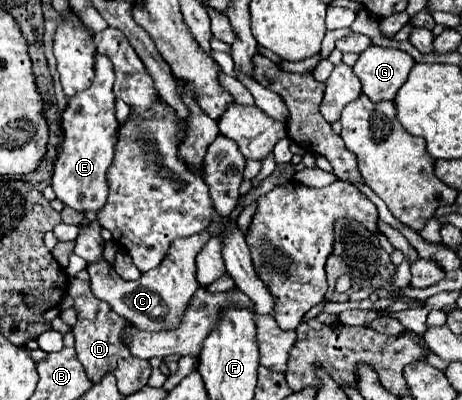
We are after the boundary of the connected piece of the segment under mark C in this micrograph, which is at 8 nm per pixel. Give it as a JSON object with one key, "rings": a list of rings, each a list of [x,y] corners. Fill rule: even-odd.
{"rings":[[[204,231],[192,237],[182,237],[172,241],[164,261],[160,261],[156,269],[150,269],[148,273],[144,273],[138,281],[124,281],[122,277],[116,275],[116,271],[108,265],[108,261],[100,257],[96,263],[88,263],[86,267],[90,273],[92,293],[96,293],[98,299],[110,303],[118,315],[128,317],[128,321],[132,321],[142,331],[172,329],[178,325],[180,315],[184,313],[192,293],[198,289],[196,255],[210,241],[210,237],[212,235]]]}

